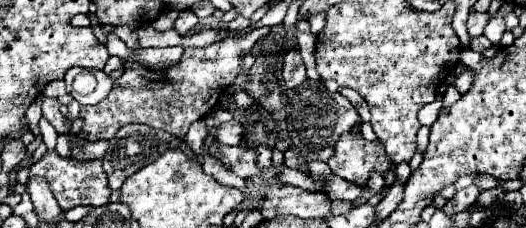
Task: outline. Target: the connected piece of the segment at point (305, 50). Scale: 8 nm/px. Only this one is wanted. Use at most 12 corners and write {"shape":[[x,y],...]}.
{"shape":[[299,32],[299,52],[309,80],[321,80],[315,70],[315,36]]}

